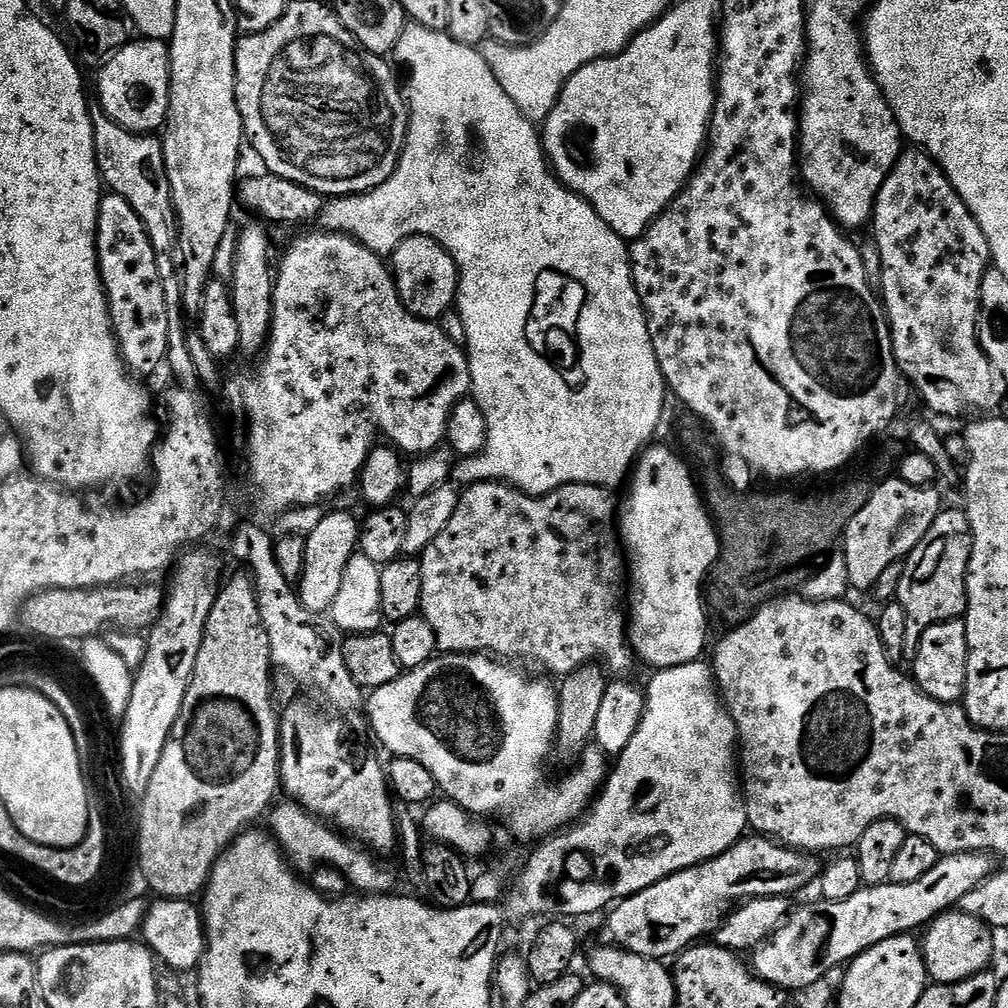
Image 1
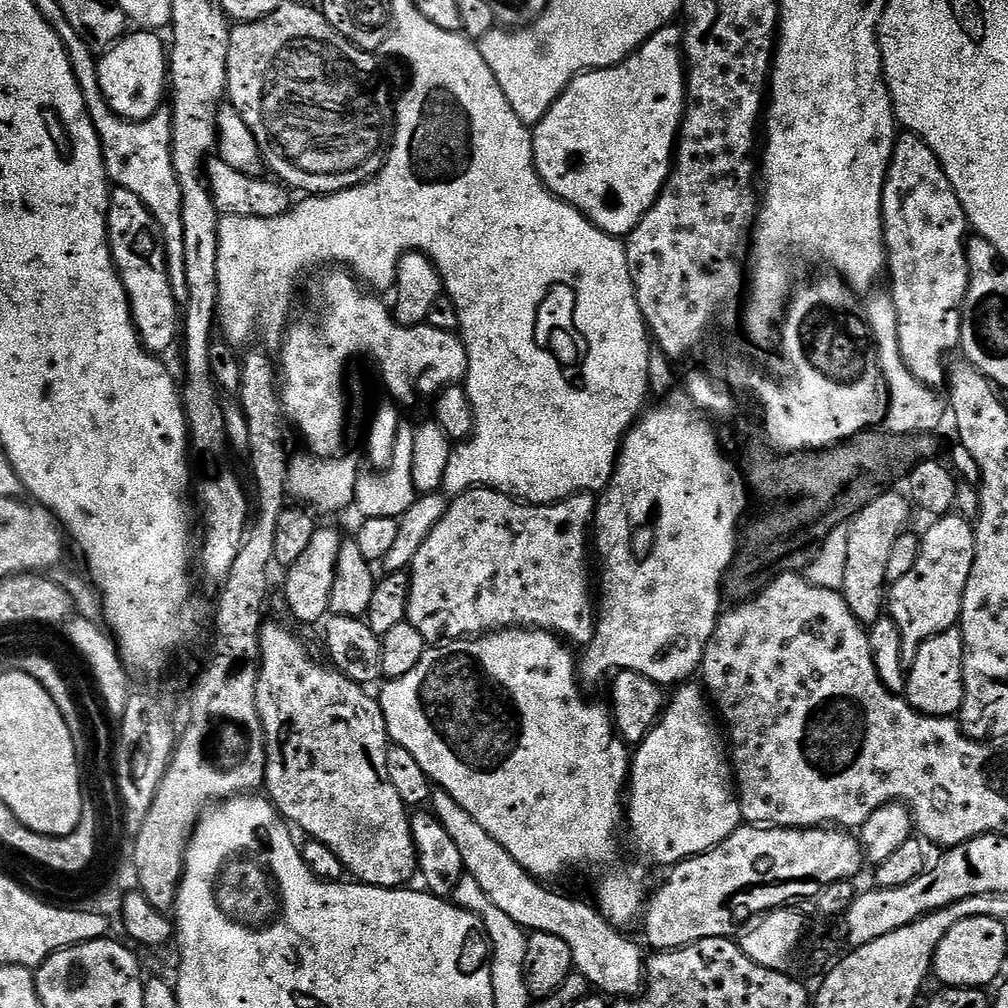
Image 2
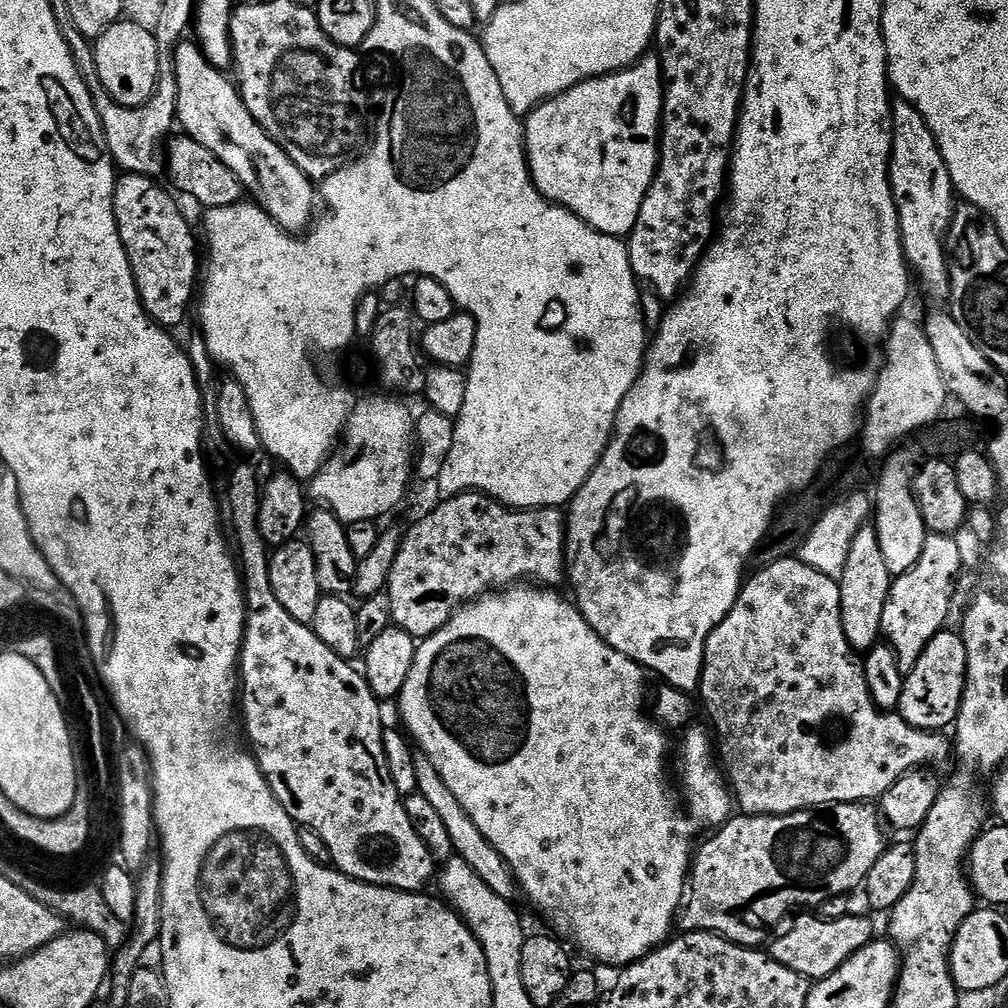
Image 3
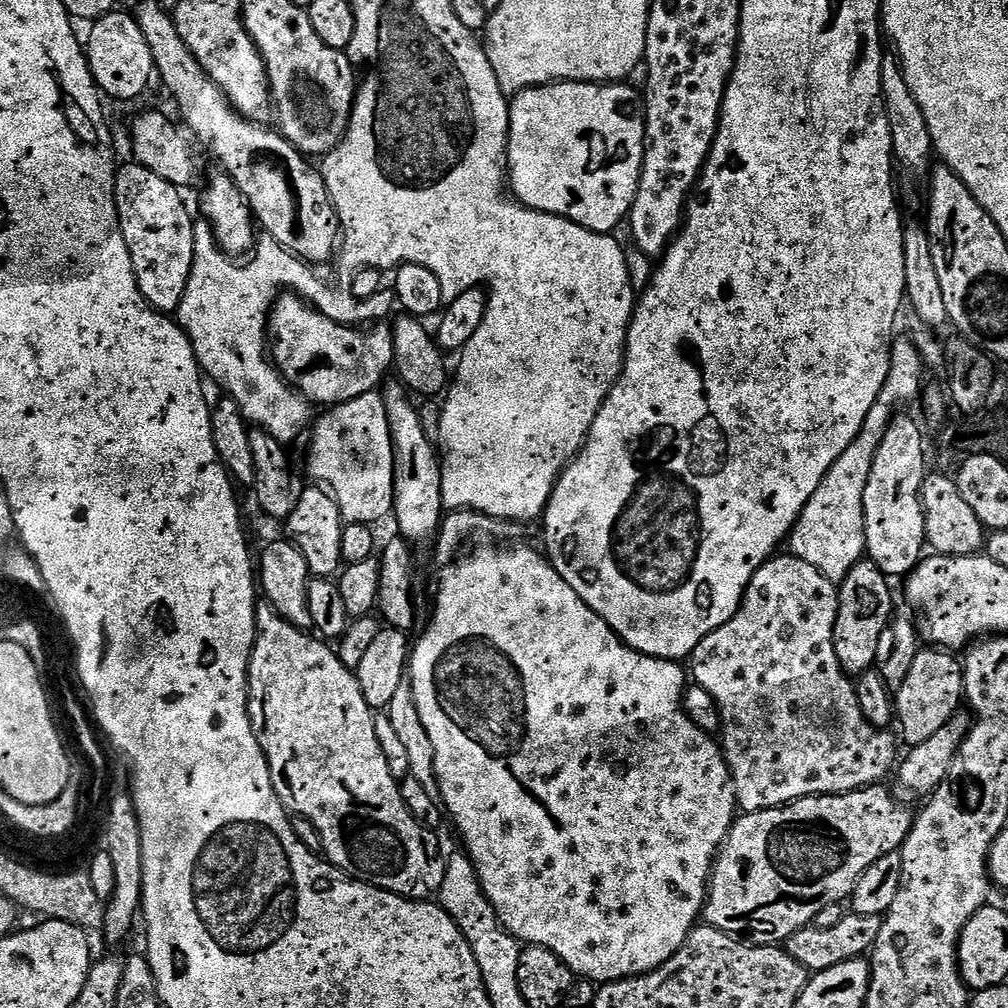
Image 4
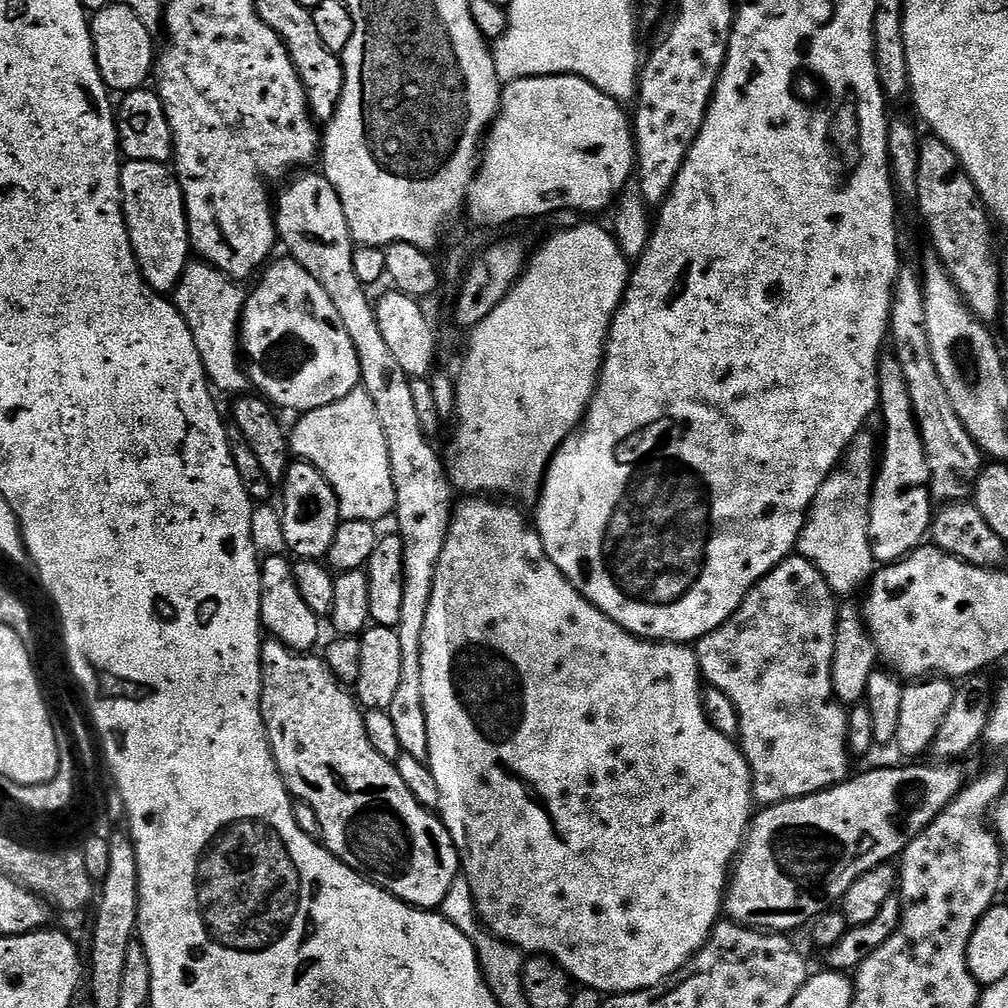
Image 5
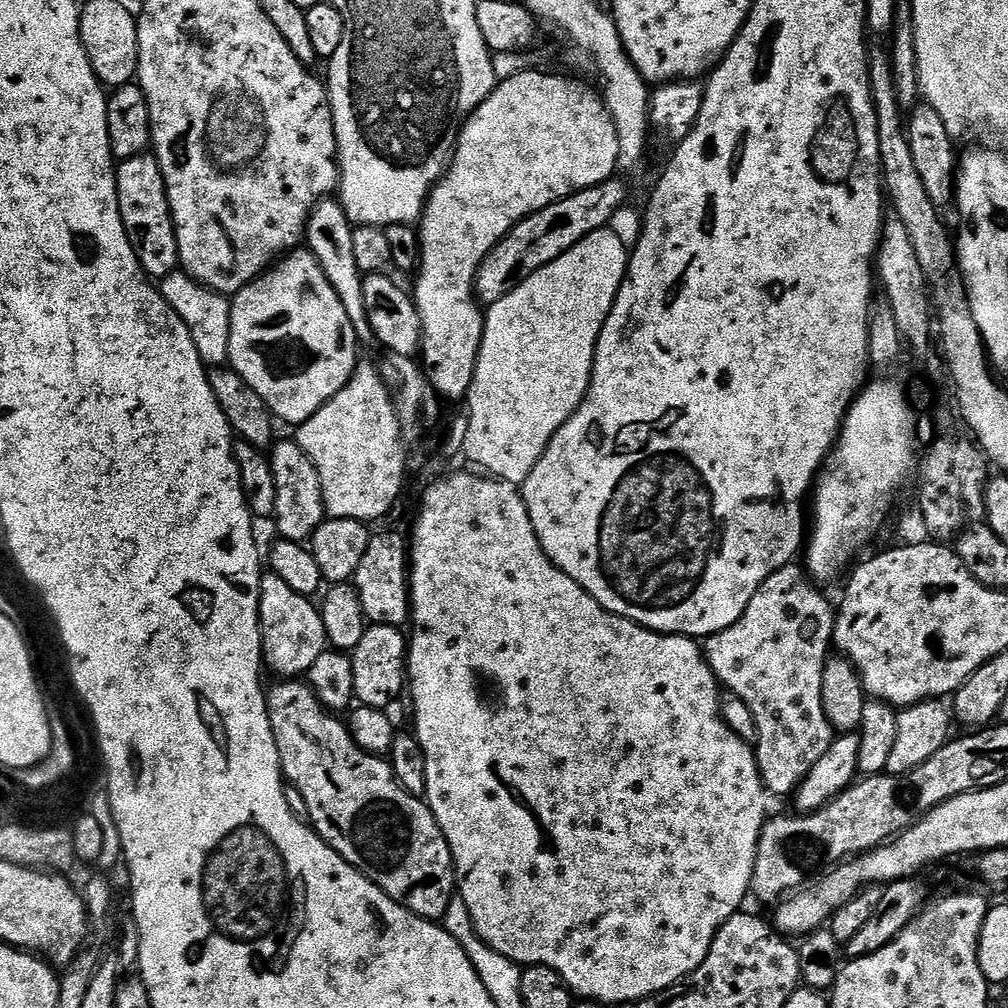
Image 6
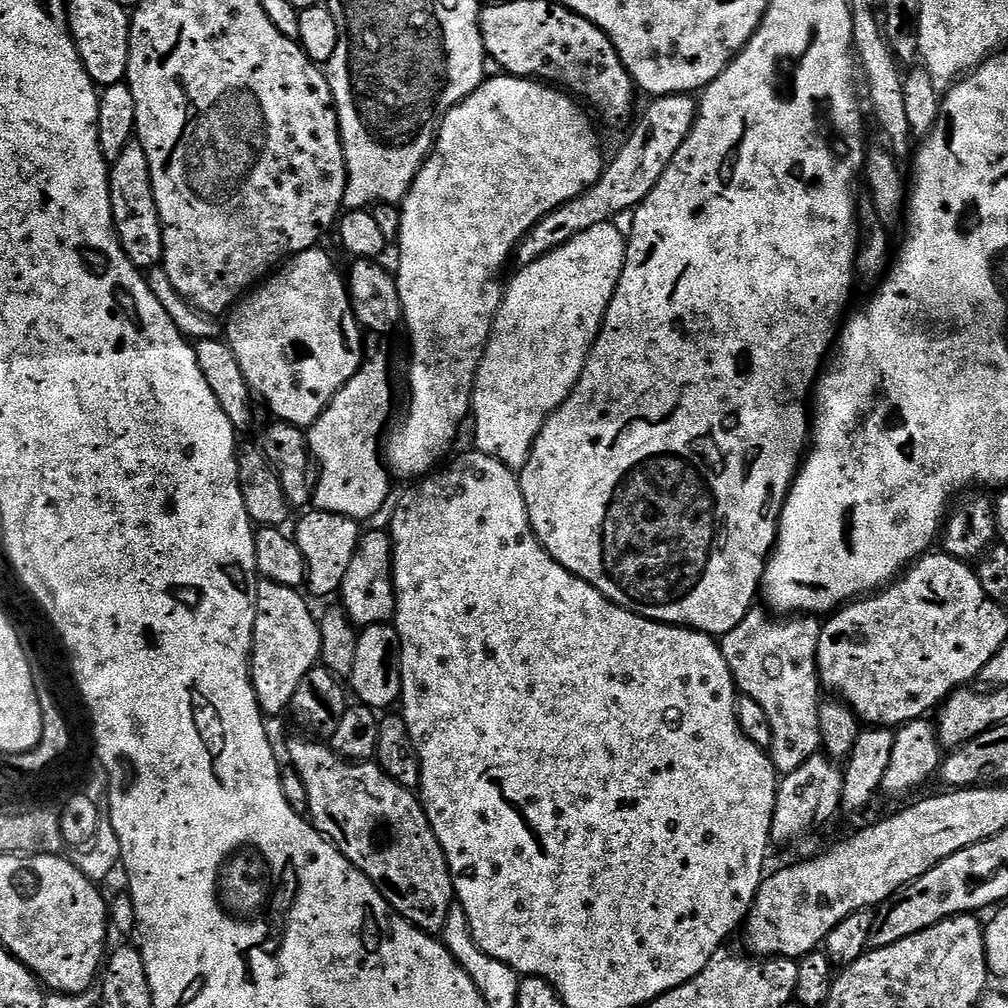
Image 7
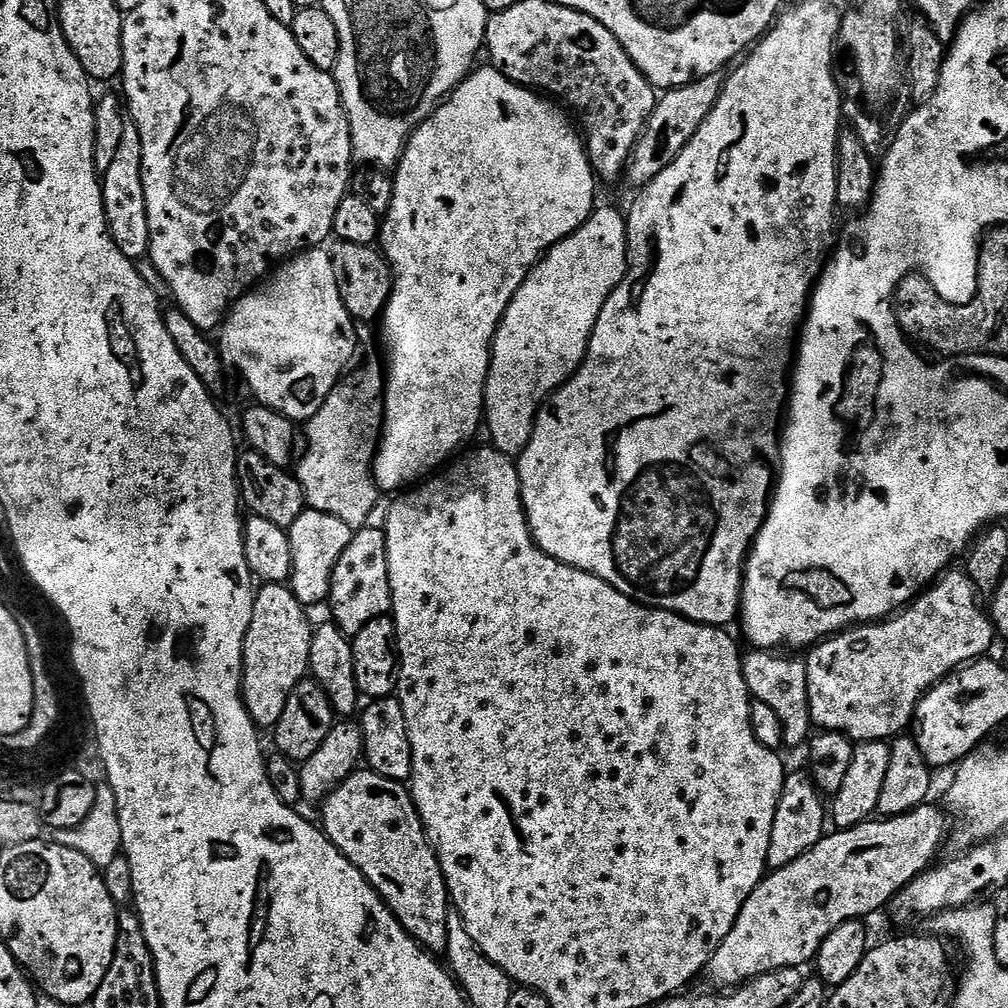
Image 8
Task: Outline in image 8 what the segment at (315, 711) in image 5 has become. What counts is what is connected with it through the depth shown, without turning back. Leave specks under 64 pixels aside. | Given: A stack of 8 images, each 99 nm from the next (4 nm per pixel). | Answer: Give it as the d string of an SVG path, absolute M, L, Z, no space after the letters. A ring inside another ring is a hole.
M357 770L346 777L337 788L323 801L324 824L322 831L333 846L353 864L363 876L372 883L372 888L384 899L384 904L396 915L421 948L433 953L447 953L448 913L450 897L436 851L428 840L428 829L420 820L411 791L401 781L382 778L371 770Z

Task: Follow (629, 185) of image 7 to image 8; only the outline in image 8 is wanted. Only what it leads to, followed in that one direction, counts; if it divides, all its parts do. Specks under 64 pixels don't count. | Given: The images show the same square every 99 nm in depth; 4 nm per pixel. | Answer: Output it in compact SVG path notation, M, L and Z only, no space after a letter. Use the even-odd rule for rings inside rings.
M719 75L707 76L681 88L669 88L657 99L626 169L626 180L636 190L643 189L644 185L658 178L658 174L662 174L662 170L666 170L666 166L670 166L670 162L674 162L678 154L686 150L690 138L698 134L702 122L708 117L710 110L714 110L721 87L722 80Z

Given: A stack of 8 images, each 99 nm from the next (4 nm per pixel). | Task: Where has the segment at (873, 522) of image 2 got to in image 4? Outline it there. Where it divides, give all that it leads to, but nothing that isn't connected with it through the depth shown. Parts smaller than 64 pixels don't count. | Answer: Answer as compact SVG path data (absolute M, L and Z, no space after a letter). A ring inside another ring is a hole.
M865 558L850 570L848 575L838 586L838 595L840 605L836 611L836 625L834 626L834 650L838 654L838 662L848 673L849 677L859 677L860 673L869 671L875 665L878 658L878 641L881 640L882 634L892 623L894 611L892 612L892 588L889 577L885 576L878 566L871 560Z

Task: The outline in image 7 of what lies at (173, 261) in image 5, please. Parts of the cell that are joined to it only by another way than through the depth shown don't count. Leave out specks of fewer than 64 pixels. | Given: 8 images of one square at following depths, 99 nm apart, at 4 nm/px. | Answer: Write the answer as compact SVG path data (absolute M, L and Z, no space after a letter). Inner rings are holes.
M128 144L126 150L122 150L122 154L111 161L108 181L112 217L122 250L126 250L130 262L136 268L151 270L157 267L164 259L164 228L160 224L158 206L154 200L150 162L141 144Z

